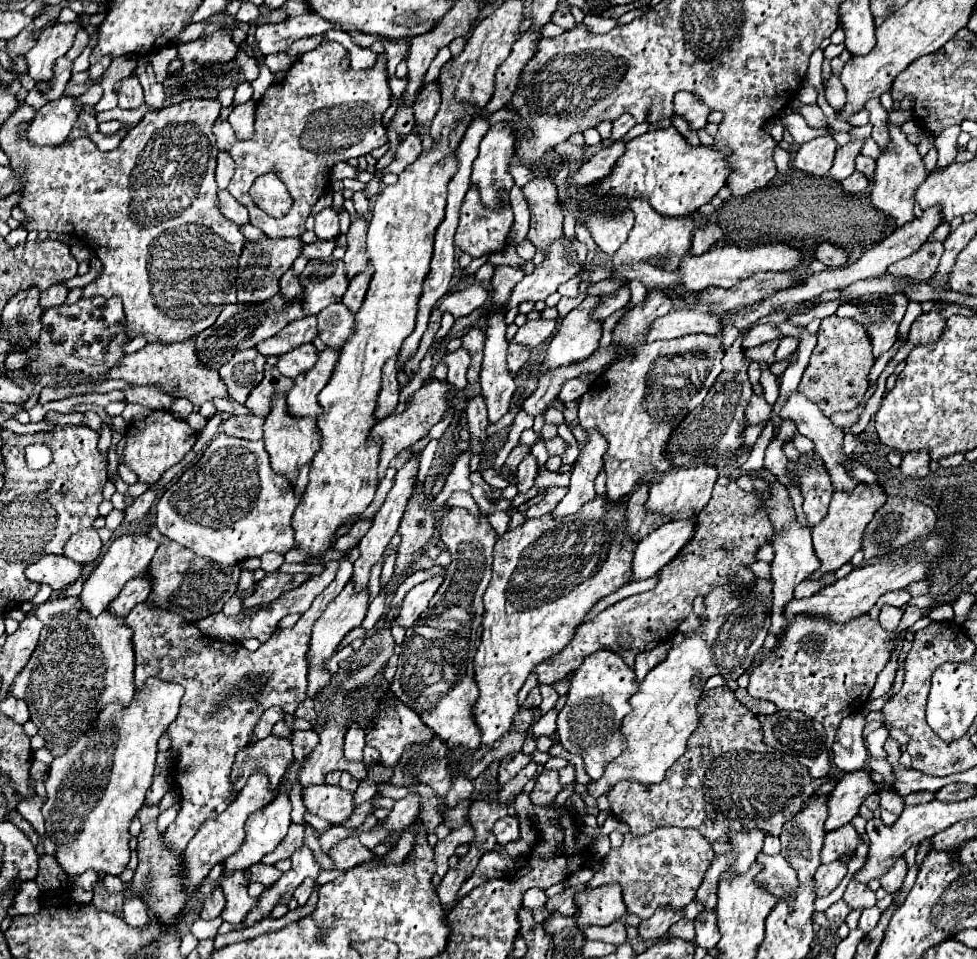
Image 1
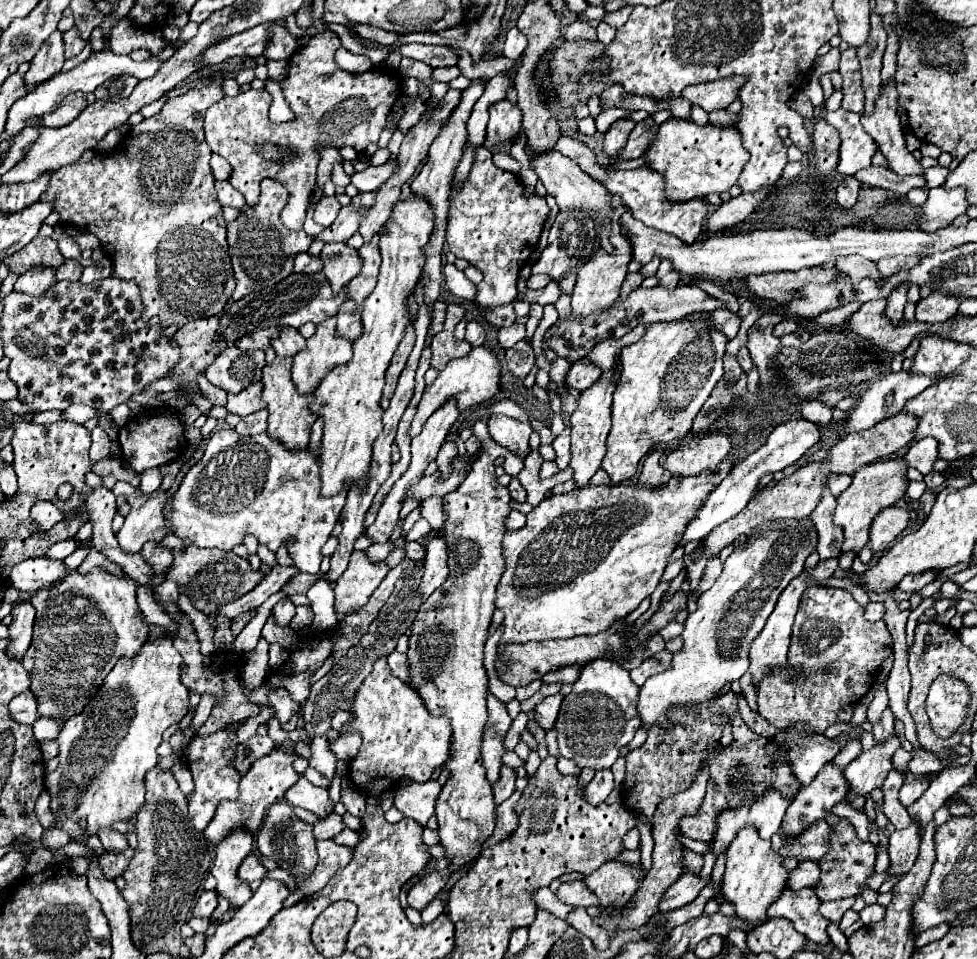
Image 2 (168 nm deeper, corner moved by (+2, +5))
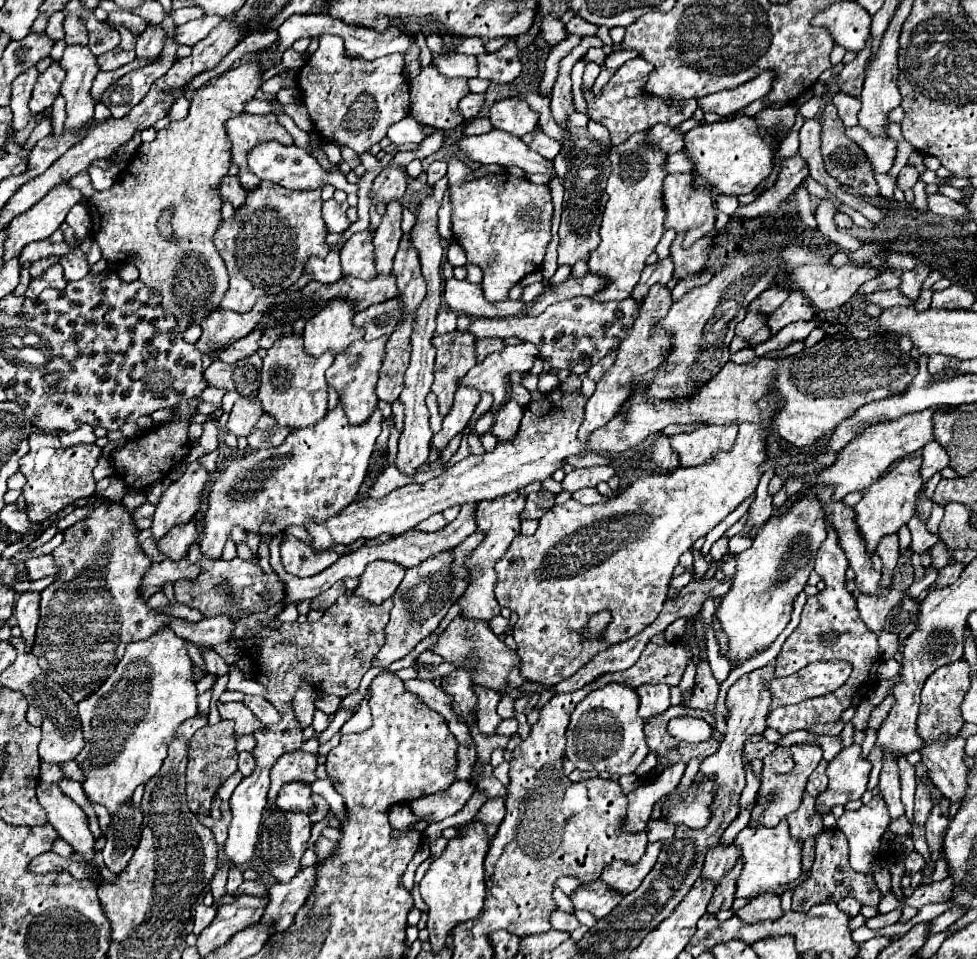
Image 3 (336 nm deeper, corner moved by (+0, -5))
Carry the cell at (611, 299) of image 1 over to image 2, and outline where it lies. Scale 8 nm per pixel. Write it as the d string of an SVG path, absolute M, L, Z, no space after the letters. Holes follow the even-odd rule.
M635 272L635 274L627 274L627 278L625 278L623 286L621 286L621 294L619 294L619 296L627 296L631 290L639 288L641 282L643 282L643 276L641 276L639 272Z

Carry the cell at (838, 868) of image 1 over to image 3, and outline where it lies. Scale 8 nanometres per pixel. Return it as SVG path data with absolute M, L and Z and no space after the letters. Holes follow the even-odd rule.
M771 892L769 894L759 894L747 906L739 908L735 912L735 916L739 916L747 924L777 920L779 918L779 898Z

